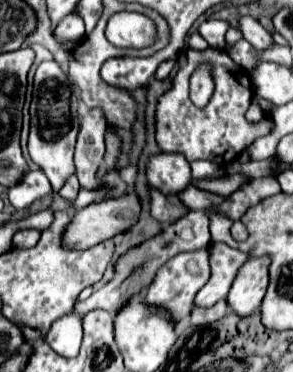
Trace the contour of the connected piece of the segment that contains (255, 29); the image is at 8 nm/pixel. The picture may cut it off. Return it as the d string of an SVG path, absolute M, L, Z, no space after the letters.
M243 17L241 23L239 23L239 29L241 29L243 37L245 37L255 49L259 49L259 51L269 49L269 47L275 43L273 37L271 37L271 33L269 33L267 29L263 29L261 23L259 23L257 19L253 19L253 17Z

